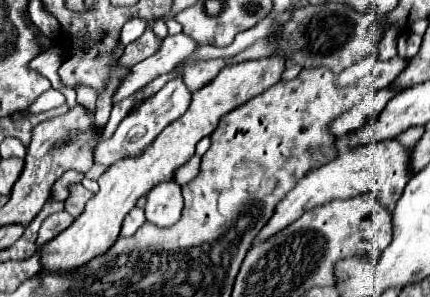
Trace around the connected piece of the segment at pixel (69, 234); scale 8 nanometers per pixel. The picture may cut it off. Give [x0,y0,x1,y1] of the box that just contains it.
[41,56,285,272]

